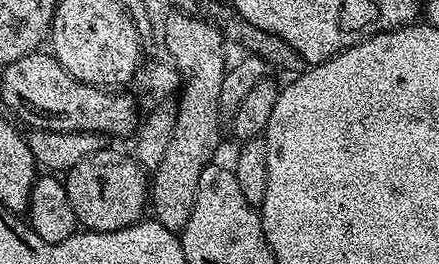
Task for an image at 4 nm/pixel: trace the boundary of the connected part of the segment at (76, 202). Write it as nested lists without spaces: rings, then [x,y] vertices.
[[[102,147],[94,155],[86,155],[86,159],[69,169],[63,178],[70,207],[74,207],[77,222],[85,230],[94,233],[118,231],[145,216],[150,201],[150,177],[135,157],[124,153]]]

